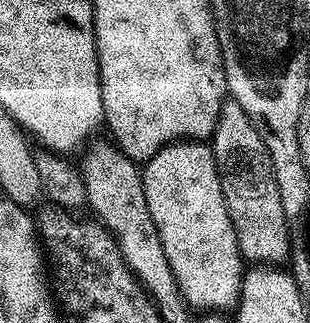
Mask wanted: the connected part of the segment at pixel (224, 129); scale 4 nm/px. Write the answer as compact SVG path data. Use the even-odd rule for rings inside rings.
M227 98L222 104L212 146L228 217L236 229L236 241L243 260L250 265L285 264L292 246L291 224L280 205L280 189L276 189L272 157L256 125L252 125L248 113L240 109L235 99Z

